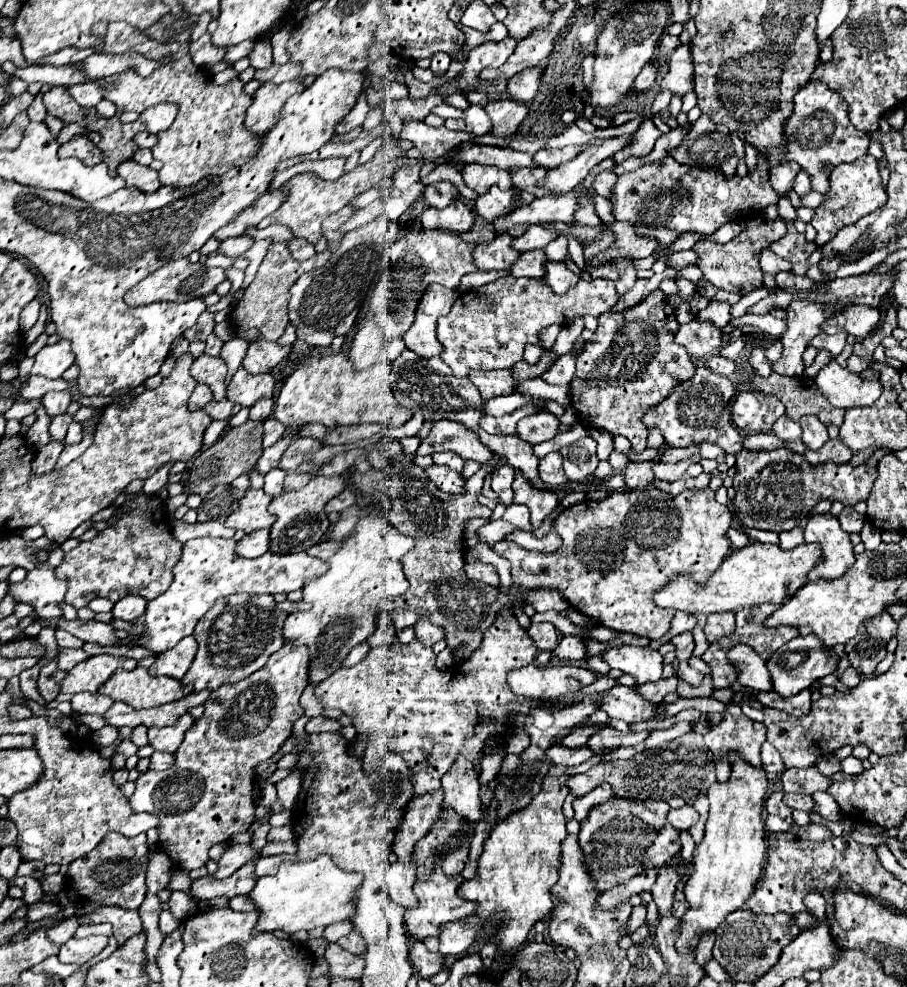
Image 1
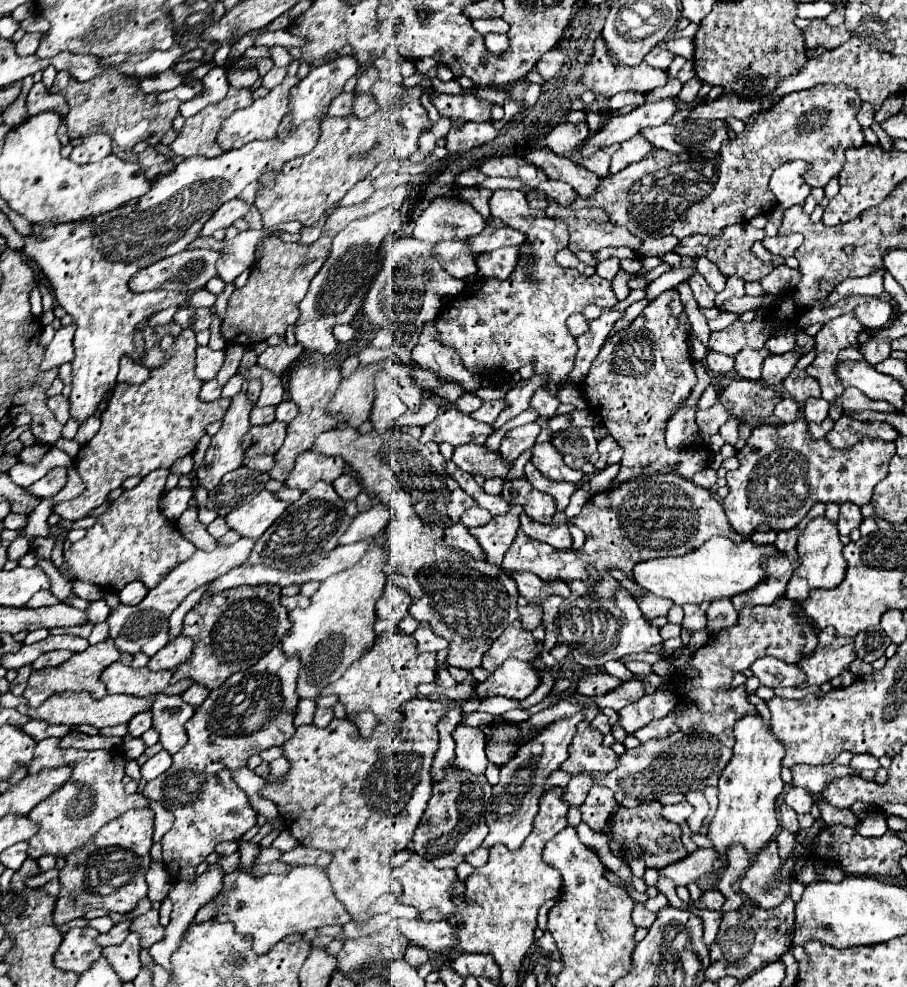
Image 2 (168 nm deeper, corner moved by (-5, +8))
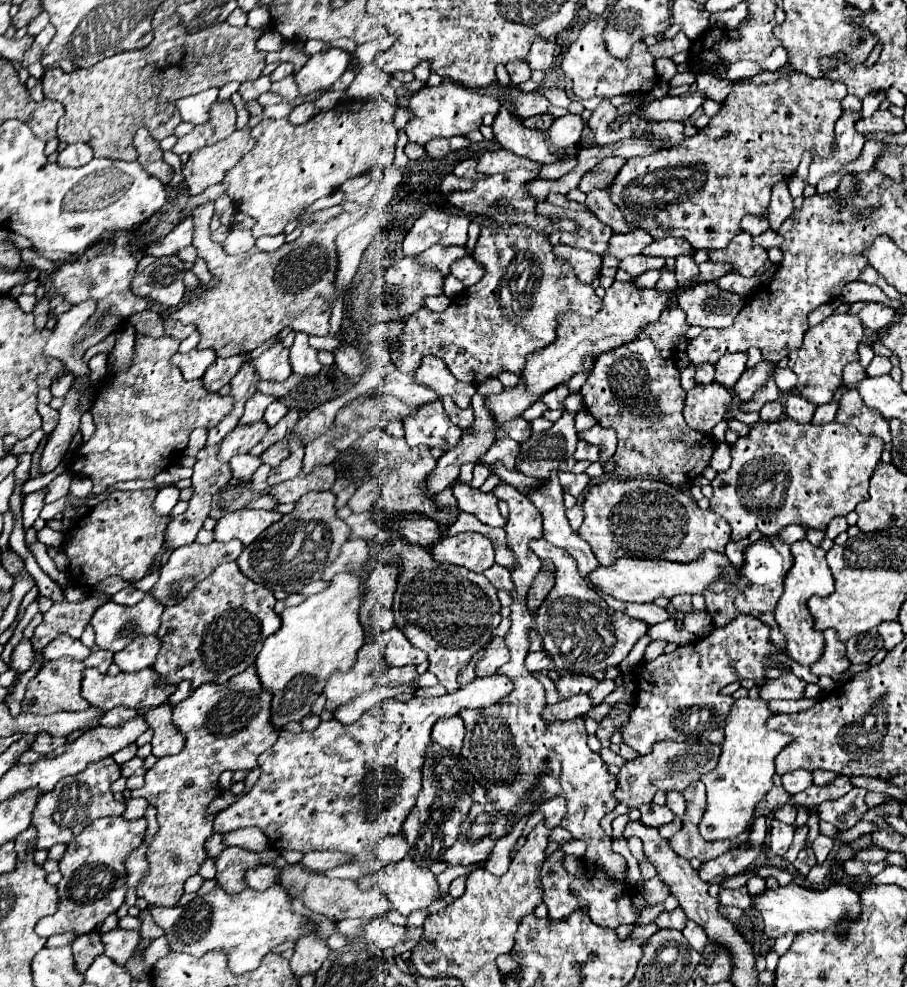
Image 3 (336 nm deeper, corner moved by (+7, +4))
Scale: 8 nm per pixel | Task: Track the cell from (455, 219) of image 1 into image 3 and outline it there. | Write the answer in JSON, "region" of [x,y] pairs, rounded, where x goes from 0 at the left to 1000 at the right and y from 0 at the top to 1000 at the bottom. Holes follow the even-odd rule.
{"region":[[[474,211],[448,235],[443,245],[445,259],[461,259],[476,247],[512,249],[516,241],[516,227],[518,221],[514,217],[501,217],[490,211]]]}

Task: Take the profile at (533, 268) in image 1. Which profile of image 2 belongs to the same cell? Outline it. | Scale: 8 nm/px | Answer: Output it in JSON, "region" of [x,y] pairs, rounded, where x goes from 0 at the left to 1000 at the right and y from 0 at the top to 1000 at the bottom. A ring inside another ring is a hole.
{"region":[[[560,249],[560,251],[551,251],[545,255],[536,255],[529,257],[525,261],[525,270],[527,270],[527,280],[531,282],[560,282],[569,270],[571,263],[571,249]]]}

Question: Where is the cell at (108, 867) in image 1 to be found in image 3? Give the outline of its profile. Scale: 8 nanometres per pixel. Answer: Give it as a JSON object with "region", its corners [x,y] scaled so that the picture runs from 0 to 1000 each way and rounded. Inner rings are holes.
{"region":[[[137,827],[110,829],[88,843],[82,851],[75,853],[73,863],[66,871],[68,892],[64,900],[64,922],[57,928],[46,930],[40,936],[40,946],[55,950],[60,946],[71,946],[84,942],[86,946],[97,946],[106,940],[108,934],[115,934],[117,928],[126,926],[139,910],[139,869],[150,861],[161,843],[161,829],[139,831]]]}

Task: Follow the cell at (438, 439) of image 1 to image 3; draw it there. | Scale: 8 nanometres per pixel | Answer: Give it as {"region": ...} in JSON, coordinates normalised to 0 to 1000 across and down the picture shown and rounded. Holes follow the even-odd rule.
{"region":[[[485,405],[465,411],[461,419],[448,424],[443,430],[448,438],[445,444],[452,452],[470,450],[474,454],[485,454],[490,458],[498,456],[512,440],[512,436],[496,428]]]}

